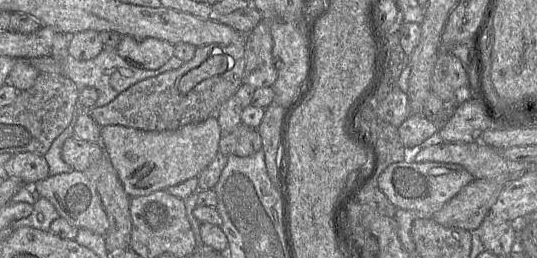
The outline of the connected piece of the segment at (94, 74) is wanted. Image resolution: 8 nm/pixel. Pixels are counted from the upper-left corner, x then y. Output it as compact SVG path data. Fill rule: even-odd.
M56 33L53 39L51 57L60 65L61 75L70 79L78 87L78 89L92 87L95 88L98 93L102 93L103 104L101 106L105 106L112 102L120 93L128 89L130 86L142 80L163 74L156 74L154 70L143 70L130 66L123 58L118 55L116 48L104 48L102 52L95 58L87 61L78 61L73 58L68 52L71 36L72 35ZM116 71L118 71L121 75L127 76L129 78L129 85L123 86L124 88L119 91L112 88L113 85L110 83L111 75Z

